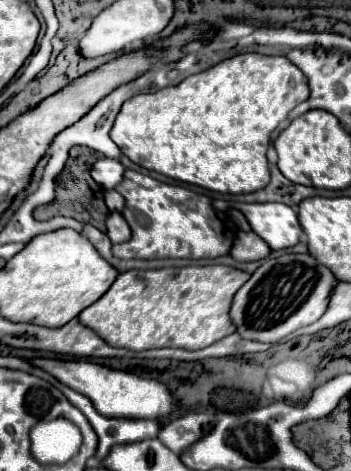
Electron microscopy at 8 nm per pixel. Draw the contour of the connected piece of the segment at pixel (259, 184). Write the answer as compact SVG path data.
M236 55L180 85L126 101L112 127L112 139L144 169L218 193L252 193L270 183L266 151L272 129L308 93L304 73L286 57Z

